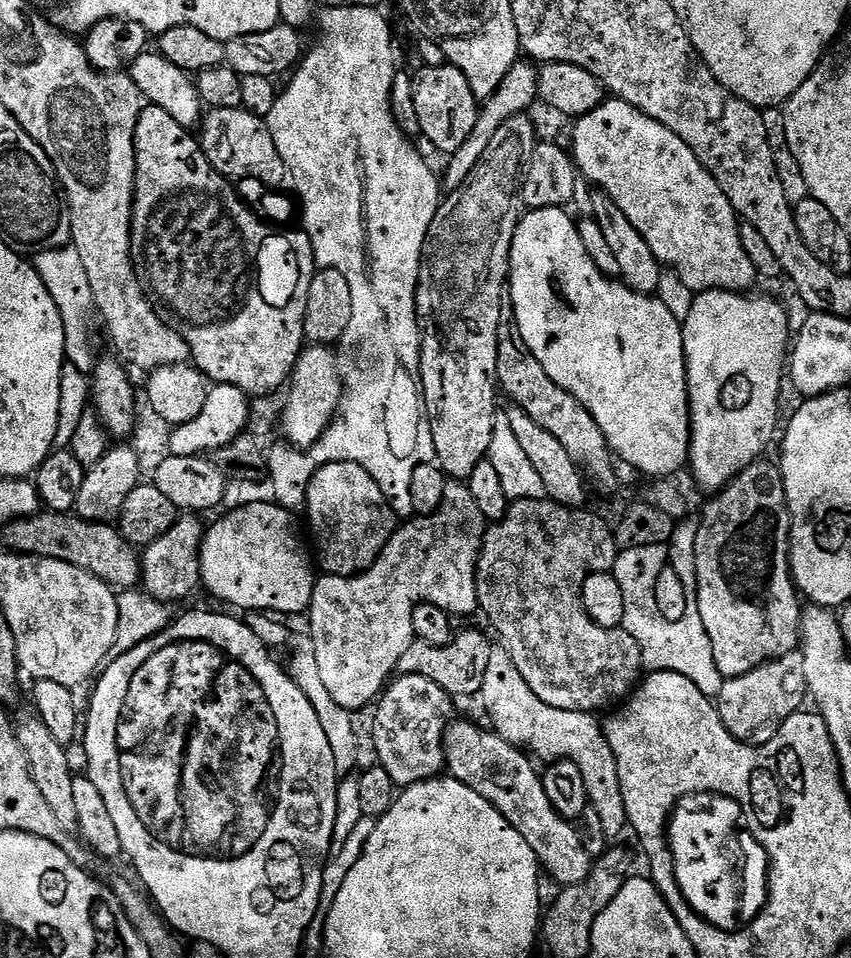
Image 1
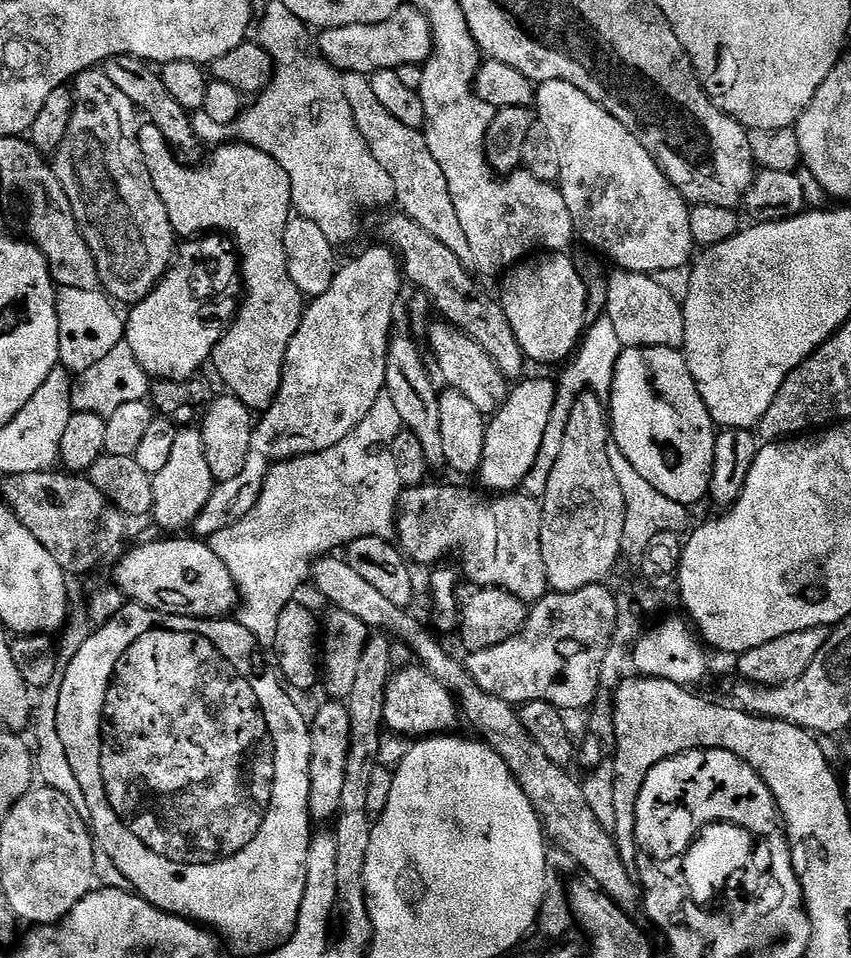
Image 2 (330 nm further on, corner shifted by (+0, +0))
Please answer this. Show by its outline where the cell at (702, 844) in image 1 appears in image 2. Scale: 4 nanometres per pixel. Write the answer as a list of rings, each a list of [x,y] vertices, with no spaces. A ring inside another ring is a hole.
[[[702,748],[694,752],[683,752],[680,756],[671,756],[669,760],[658,762],[646,774],[646,782],[642,782],[642,790],[636,803],[636,843],[641,849],[649,852],[649,857],[677,856],[683,857],[693,840],[708,824],[736,824],[753,826],[752,824],[768,824],[777,819],[778,809],[772,791],[764,784],[745,760],[738,759],[721,748]],[[712,792],[724,792],[720,800]]]

